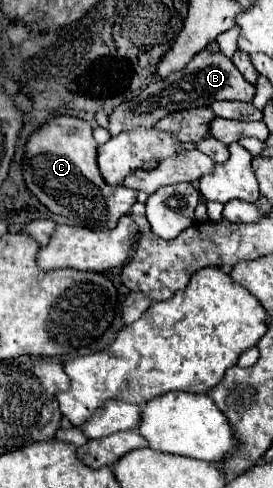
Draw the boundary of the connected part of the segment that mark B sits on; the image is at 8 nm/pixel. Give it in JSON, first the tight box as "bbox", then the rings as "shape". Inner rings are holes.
{"bbox":[109,50,255,136],"shape":[[[201,50],[185,70],[171,74],[171,78],[159,78],[151,82],[141,94],[135,98],[123,102],[113,110],[109,116],[109,134],[117,136],[123,130],[129,130],[133,126],[155,126],[161,118],[187,108],[199,108],[209,106],[217,100],[243,100],[249,102],[255,96],[255,86],[249,84],[243,74],[235,68],[231,58],[227,58],[223,52],[209,52]]]}

